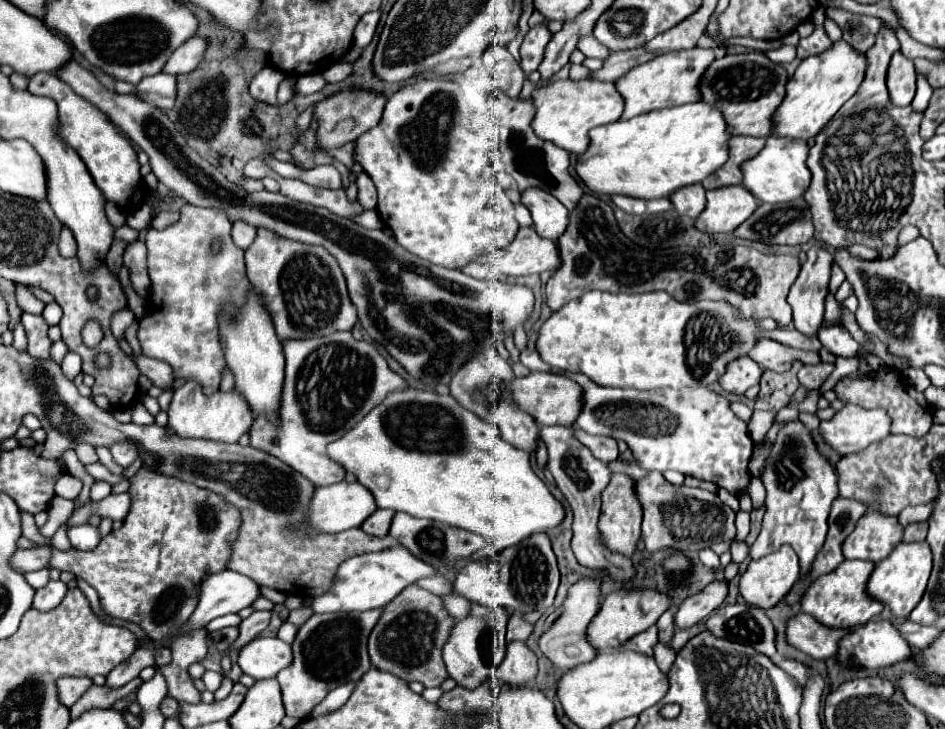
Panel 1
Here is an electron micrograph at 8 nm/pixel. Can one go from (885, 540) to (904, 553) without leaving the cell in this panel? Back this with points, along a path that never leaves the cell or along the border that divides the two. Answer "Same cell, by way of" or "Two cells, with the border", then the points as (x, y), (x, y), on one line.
Two cells, with the border (875, 564), (886, 559), (902, 542)

